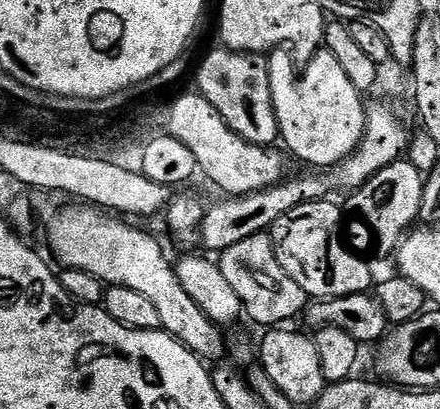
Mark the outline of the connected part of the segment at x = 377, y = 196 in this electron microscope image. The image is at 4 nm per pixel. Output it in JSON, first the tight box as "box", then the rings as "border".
{"box":[353,158,424,253],"border":[[[400,158],[377,174],[373,174],[369,182],[365,182],[353,193],[353,200],[359,203],[368,226],[375,231],[375,236],[379,239],[381,251],[394,253],[420,219],[424,183],[424,173],[419,172],[410,159]]]}

